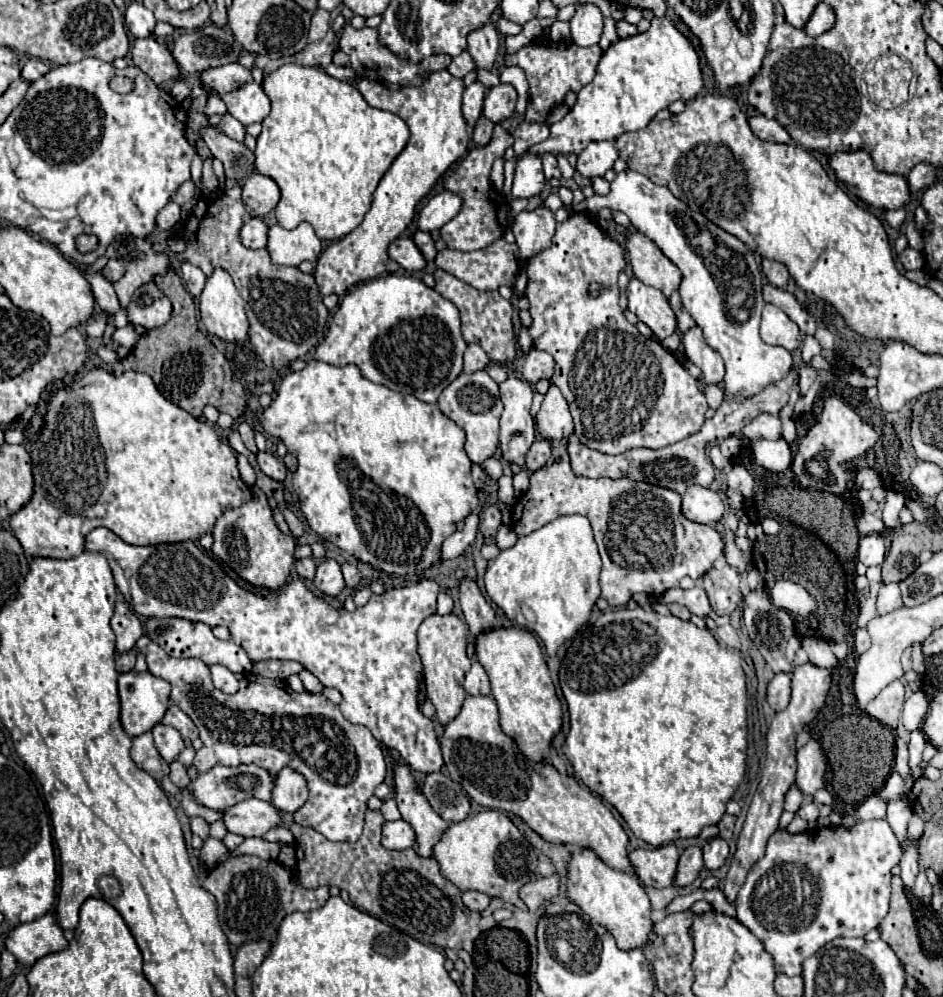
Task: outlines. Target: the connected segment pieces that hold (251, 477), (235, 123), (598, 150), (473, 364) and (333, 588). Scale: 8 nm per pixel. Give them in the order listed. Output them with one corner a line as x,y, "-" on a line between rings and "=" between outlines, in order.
238,455
238,471
240,471
240,477
246,485
254,485
256,483
256,473
254,473
254,467
248,463
248,459
244,455
=
224,113
224,115
222,115
222,121
220,121
218,129
224,131
228,137
232,137
232,139
236,139
236,141
242,141
244,135
246,135
244,125
242,125
238,119
234,119
230,113
=
598,141
590,143
580,155
576,163
576,171
580,177
594,179
602,177
608,169
612,169
618,159
618,151
614,149
614,141
=
468,345
468,351
464,353
464,371
474,373
484,369
490,363
490,357
480,345
=
322,559
318,565
314,583
322,593
336,597
344,589
344,577
342,577
342,569
340,569
338,561
336,559

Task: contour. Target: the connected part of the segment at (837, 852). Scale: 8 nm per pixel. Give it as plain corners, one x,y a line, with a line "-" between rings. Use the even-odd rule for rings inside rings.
886,819
856,821
850,827
822,827
798,835
776,831
766,845
764,857
752,865
736,895
736,919
762,941
774,959
776,973
786,973
790,977
800,975
802,961
816,953
824,943
840,935
864,937
870,929
880,925
890,903
890,871
898,865
900,855
900,843

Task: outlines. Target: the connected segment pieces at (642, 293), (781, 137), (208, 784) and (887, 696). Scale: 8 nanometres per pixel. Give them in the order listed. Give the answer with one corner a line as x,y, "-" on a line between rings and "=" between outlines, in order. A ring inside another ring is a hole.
632,277
626,287
628,297
628,309
646,323
652,333
664,341
668,335
676,331
676,317
674,311
668,305
668,299
662,295
662,291
644,285
640,279
=
756,115
756,117
750,117
748,123
750,123
754,135
764,141
774,141
774,143
790,143
792,141
792,137
786,133
786,129
782,129
782,125
778,125
778,121
774,121
774,119
=
218,765
214,769
206,771
206,773
198,773
198,777
194,781
190,781
188,791
192,793
192,797
200,805
204,805
208,809
214,809
214,811
224,811
224,809
236,805
238,801
244,801
244,799
250,799
250,797
268,801
270,793
272,793
272,787
274,787
272,777
268,775
266,769
262,769
258,765
240,765
240,767
=
894,681
890,683
886,689
882,689
882,693
866,707
866,713
874,719
878,719
880,723
896,729
900,723
900,715
902,715
902,707
906,701
906,691
904,691
904,683
902,681

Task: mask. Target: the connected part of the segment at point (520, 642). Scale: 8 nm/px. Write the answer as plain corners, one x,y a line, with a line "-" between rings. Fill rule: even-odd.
494,627
482,631
476,637
476,659
490,677
502,731
510,735
532,761
550,759
550,741
562,727
562,705
536,637
524,627

